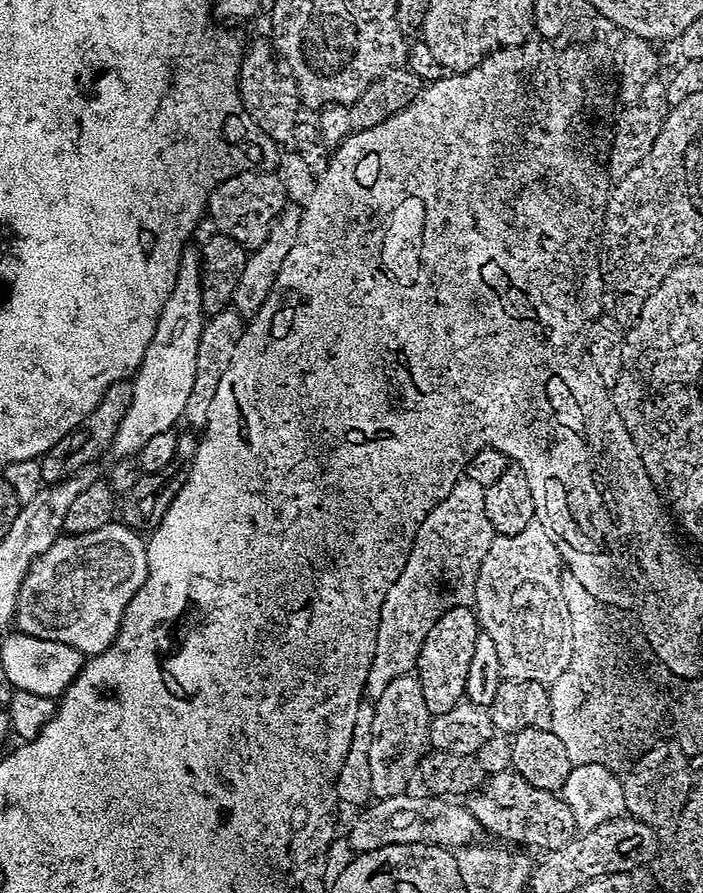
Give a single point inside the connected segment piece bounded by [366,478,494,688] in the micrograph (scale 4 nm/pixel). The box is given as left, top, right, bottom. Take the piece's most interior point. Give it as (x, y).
(449, 544)

